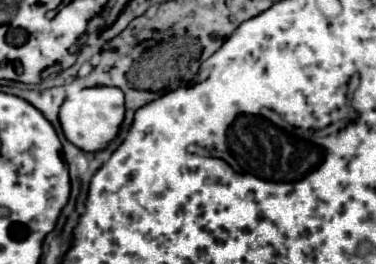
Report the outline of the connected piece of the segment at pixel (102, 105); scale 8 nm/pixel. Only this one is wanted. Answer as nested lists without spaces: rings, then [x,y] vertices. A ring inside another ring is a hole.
[[[90,87],[68,97],[60,107],[60,125],[70,143],[82,151],[102,151],[112,139],[116,139],[124,121],[124,95],[118,87]]]

